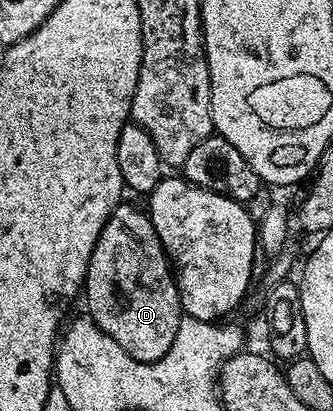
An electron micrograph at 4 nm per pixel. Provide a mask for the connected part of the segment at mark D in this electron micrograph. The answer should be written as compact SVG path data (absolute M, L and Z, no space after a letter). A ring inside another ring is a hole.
M123 202L114 209L108 218L104 230L100 230L100 238L96 238L96 246L90 255L86 283L84 285L85 311L96 322L112 342L124 346L132 358L140 362L156 362L168 354L168 346L176 339L176 330L180 330L180 322L184 315L182 299L178 293L178 282L172 265L166 255L160 238L152 226L149 215L129 202Z

